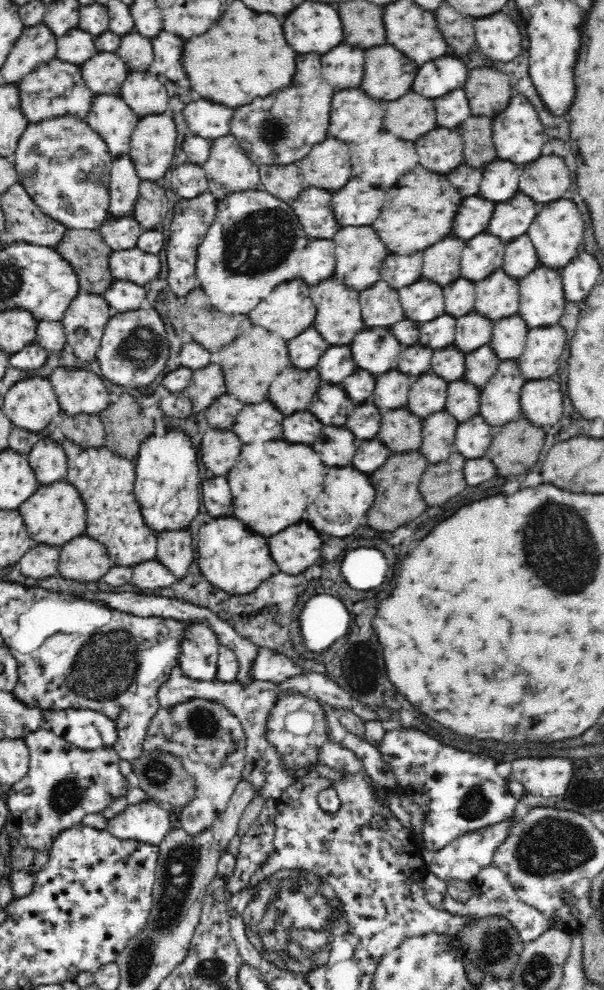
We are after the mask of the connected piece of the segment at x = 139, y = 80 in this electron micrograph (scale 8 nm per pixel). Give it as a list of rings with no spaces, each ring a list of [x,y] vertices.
[[[130,72],[120,91],[120,97],[142,119],[152,114],[164,114],[169,105],[166,88],[154,74]]]

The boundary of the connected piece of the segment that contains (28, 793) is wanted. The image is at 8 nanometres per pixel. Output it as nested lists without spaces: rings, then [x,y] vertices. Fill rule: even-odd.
[[[46,729],[29,732],[24,742],[29,748],[30,768],[20,782],[16,782],[8,789],[9,797],[6,805],[13,823],[21,830],[25,838],[25,846],[48,851],[61,832],[69,831],[76,824],[80,824],[86,814],[102,813],[107,806],[112,804],[112,800],[122,798],[122,796],[127,798],[130,784],[136,787],[137,783],[133,778],[124,777],[124,774],[120,772],[121,758],[113,748],[85,751]]]

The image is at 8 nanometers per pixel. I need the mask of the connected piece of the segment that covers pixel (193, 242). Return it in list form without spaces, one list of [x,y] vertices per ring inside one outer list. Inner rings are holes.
[[[206,192],[193,199],[180,199],[172,210],[174,217],[170,222],[170,238],[167,245],[167,263],[169,266],[169,285],[178,296],[187,296],[196,286],[196,265],[198,247],[217,215],[218,199]]]

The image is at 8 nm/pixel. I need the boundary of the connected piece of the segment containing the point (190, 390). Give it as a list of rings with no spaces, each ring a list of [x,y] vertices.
[[[216,364],[193,371],[192,380],[183,393],[190,399],[192,413],[204,412],[218,396],[224,394],[222,372],[218,372]]]

